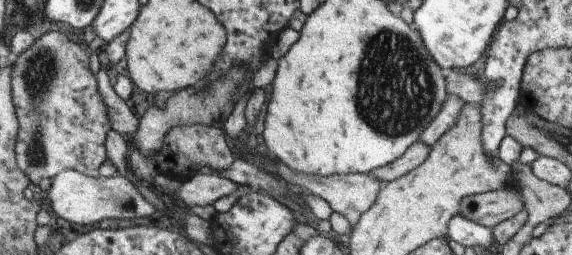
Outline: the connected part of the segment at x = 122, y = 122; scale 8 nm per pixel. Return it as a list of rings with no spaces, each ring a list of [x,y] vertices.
[[[101,58],[99,69],[95,74],[97,92],[99,92],[99,96],[101,96],[101,100],[103,100],[105,108],[107,108],[107,118],[109,118],[111,129],[115,130],[117,134],[121,134],[128,141],[130,136],[137,132],[138,120],[131,113],[124,100],[119,98],[113,91],[109,74],[107,74],[109,69],[104,59]]]

